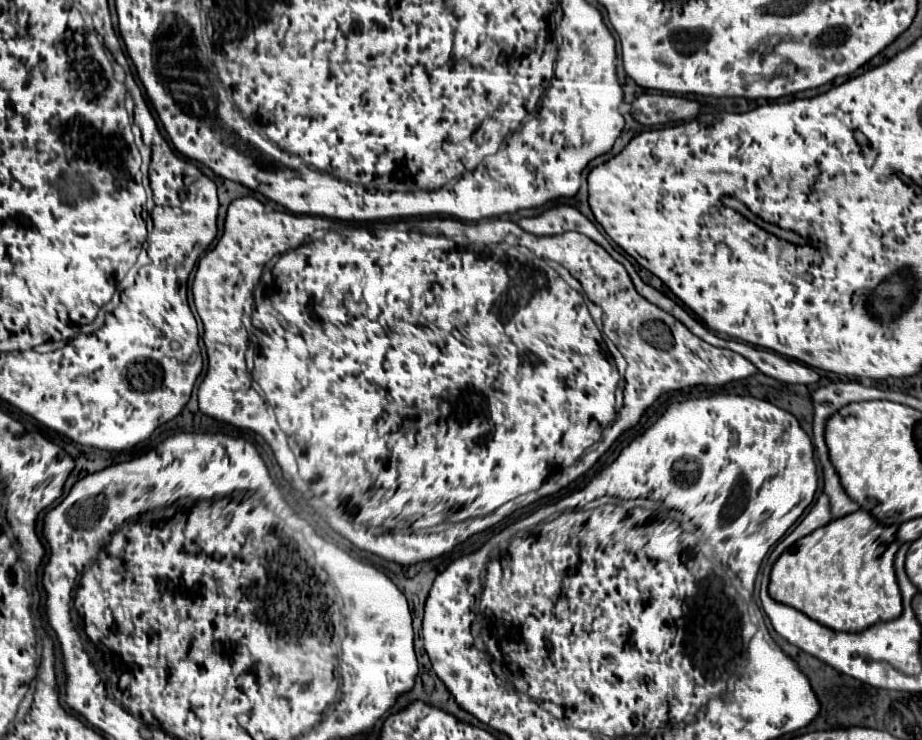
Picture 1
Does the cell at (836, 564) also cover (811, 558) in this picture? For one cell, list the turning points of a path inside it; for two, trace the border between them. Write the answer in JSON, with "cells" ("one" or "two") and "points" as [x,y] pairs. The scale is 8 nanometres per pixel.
{"cells":"one","points":[[822,565]]}

